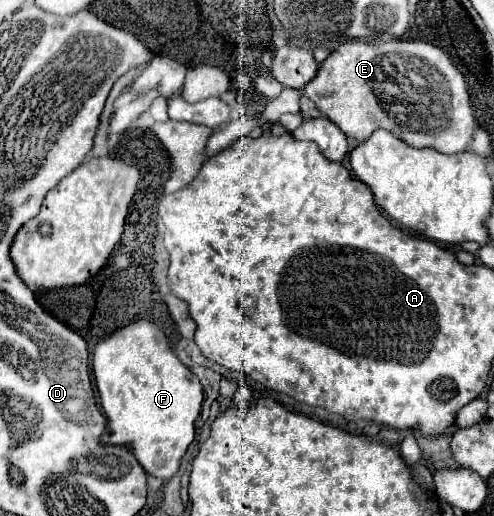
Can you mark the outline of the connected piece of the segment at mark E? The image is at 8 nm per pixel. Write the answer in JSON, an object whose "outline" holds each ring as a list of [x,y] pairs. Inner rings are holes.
{"outline":[[[391,40],[381,44],[381,48],[365,42],[345,42],[331,52],[331,56],[319,66],[317,76],[303,86],[301,92],[311,98],[319,110],[349,138],[359,142],[367,140],[375,130],[385,128],[411,146],[431,146],[443,154],[457,154],[469,150],[473,132],[477,130],[471,96],[463,74],[451,62],[445,50],[423,40]],[[385,64],[389,64],[389,68],[397,68],[397,72],[385,72]]]}

